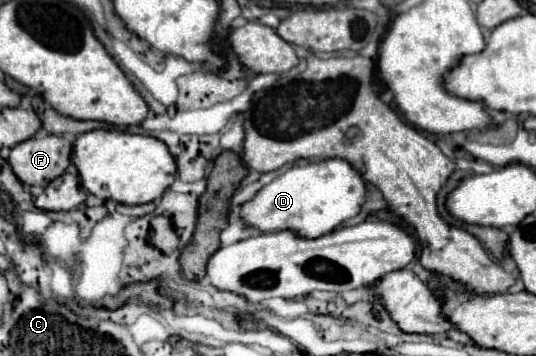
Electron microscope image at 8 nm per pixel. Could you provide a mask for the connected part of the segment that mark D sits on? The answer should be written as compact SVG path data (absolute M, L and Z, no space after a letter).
M323 159L307 165L295 165L281 177L265 185L249 203L243 205L247 225L265 233L293 229L301 237L321 237L335 231L347 219L361 213L367 197L367 183L361 173L345 159Z

